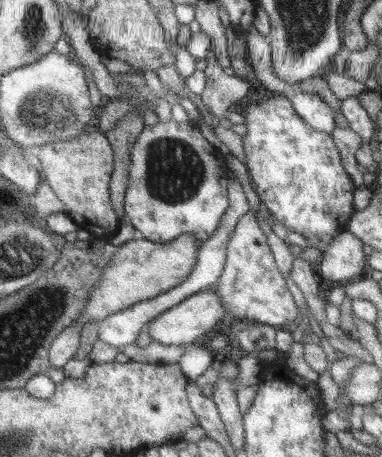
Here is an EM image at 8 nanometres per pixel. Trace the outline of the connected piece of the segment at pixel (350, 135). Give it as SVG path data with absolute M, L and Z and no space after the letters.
M336 127L330 137L334 139L334 145L338 147L338 153L340 153L340 159L342 159L342 167L344 167L348 179L352 181L354 191L362 189L364 187L364 179L362 179L364 173L358 169L354 153L364 143L364 139L358 133L354 133L352 129L340 129L340 127Z

